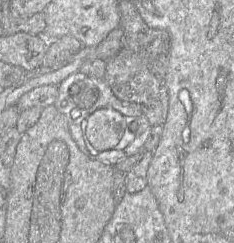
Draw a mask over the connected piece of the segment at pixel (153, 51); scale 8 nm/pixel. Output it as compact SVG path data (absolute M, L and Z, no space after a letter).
M156 38L139 52L121 48L106 62L105 80L114 95L121 101L138 104L151 126L162 126L168 112L168 92L164 79L157 77L150 69L150 62L160 53L162 53L162 40Z

